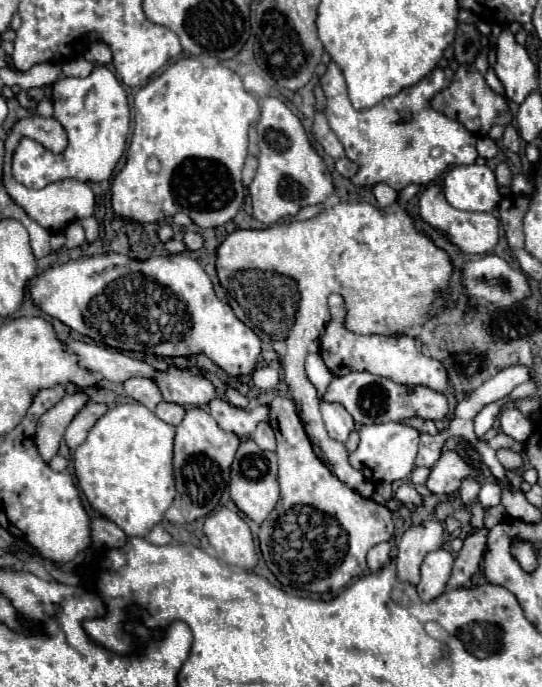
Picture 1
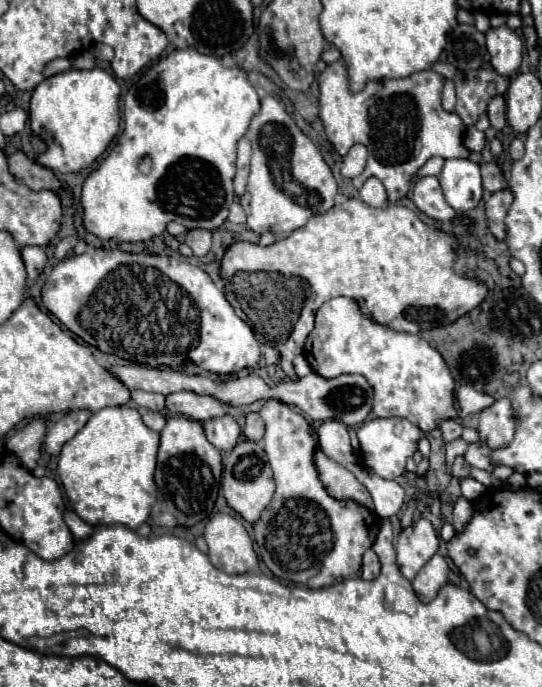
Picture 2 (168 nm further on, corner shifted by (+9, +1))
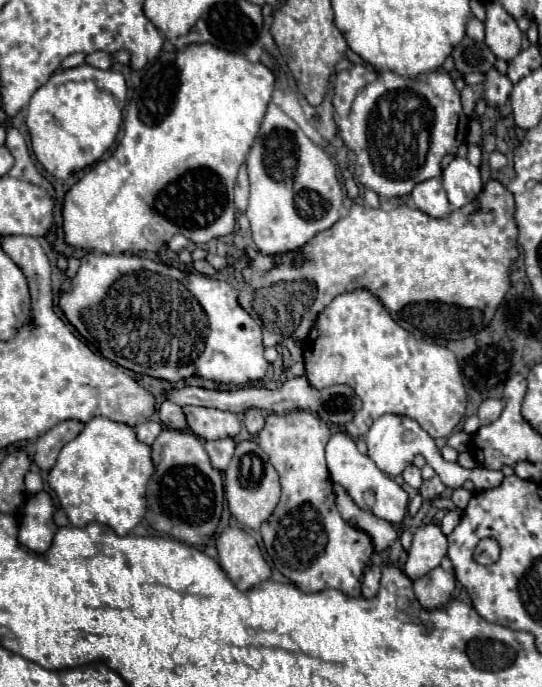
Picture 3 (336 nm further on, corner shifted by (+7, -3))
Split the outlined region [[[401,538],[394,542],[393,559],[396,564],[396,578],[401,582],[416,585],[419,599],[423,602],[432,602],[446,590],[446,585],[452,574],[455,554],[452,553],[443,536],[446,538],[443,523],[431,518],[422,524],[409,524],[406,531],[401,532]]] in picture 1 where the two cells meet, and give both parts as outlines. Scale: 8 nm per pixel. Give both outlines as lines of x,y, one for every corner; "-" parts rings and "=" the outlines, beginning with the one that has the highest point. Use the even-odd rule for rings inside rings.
431,518
422,524
409,524
401,538
394,542
393,559
396,564
396,578
401,582
416,585
420,582
420,566
423,558
433,550
446,546
443,523
=
444,546
428,552
420,566
420,582
416,584
419,599
432,602
446,590
446,585
452,574
455,554

